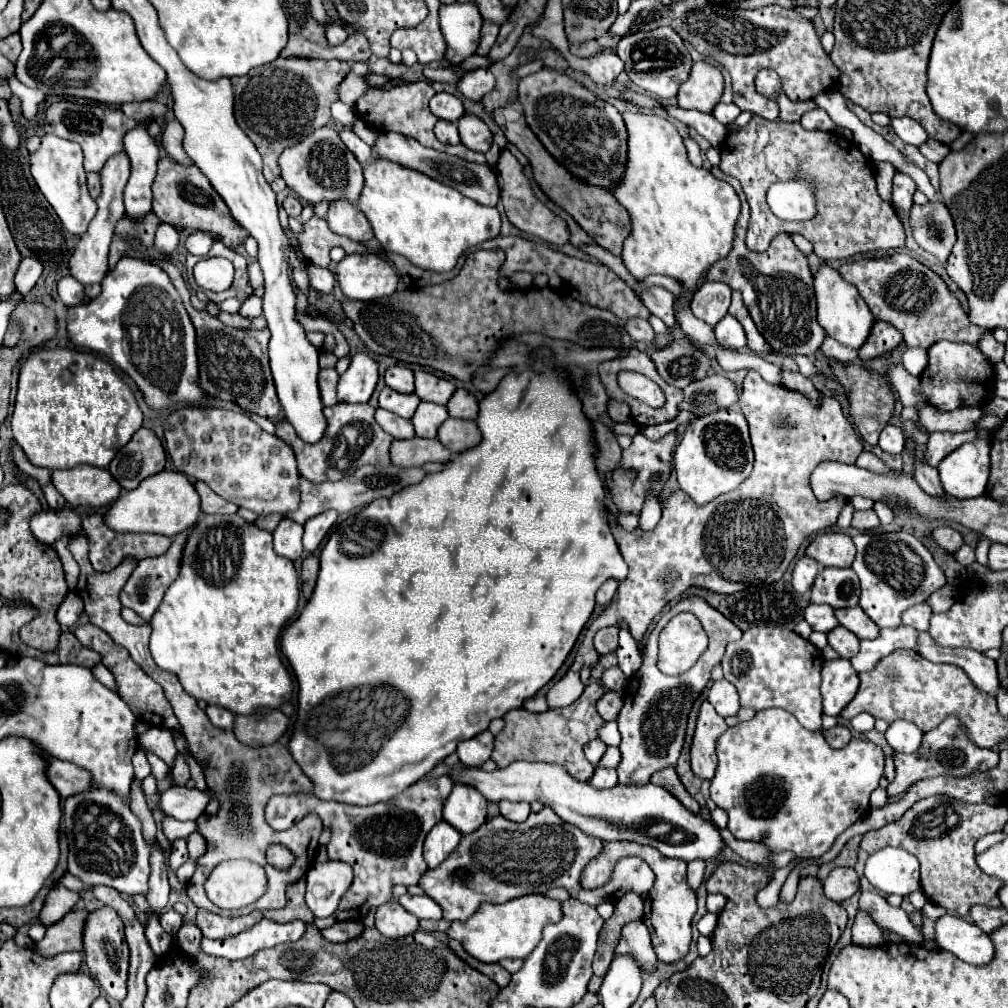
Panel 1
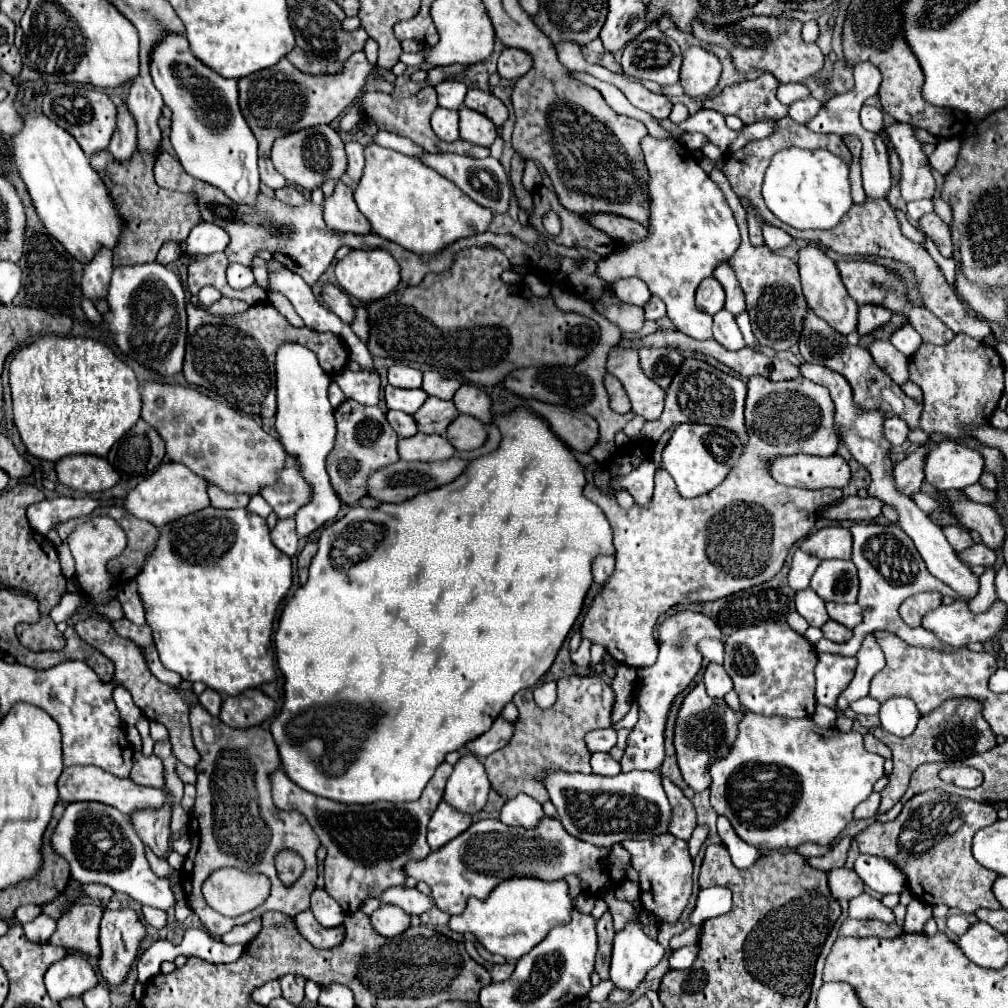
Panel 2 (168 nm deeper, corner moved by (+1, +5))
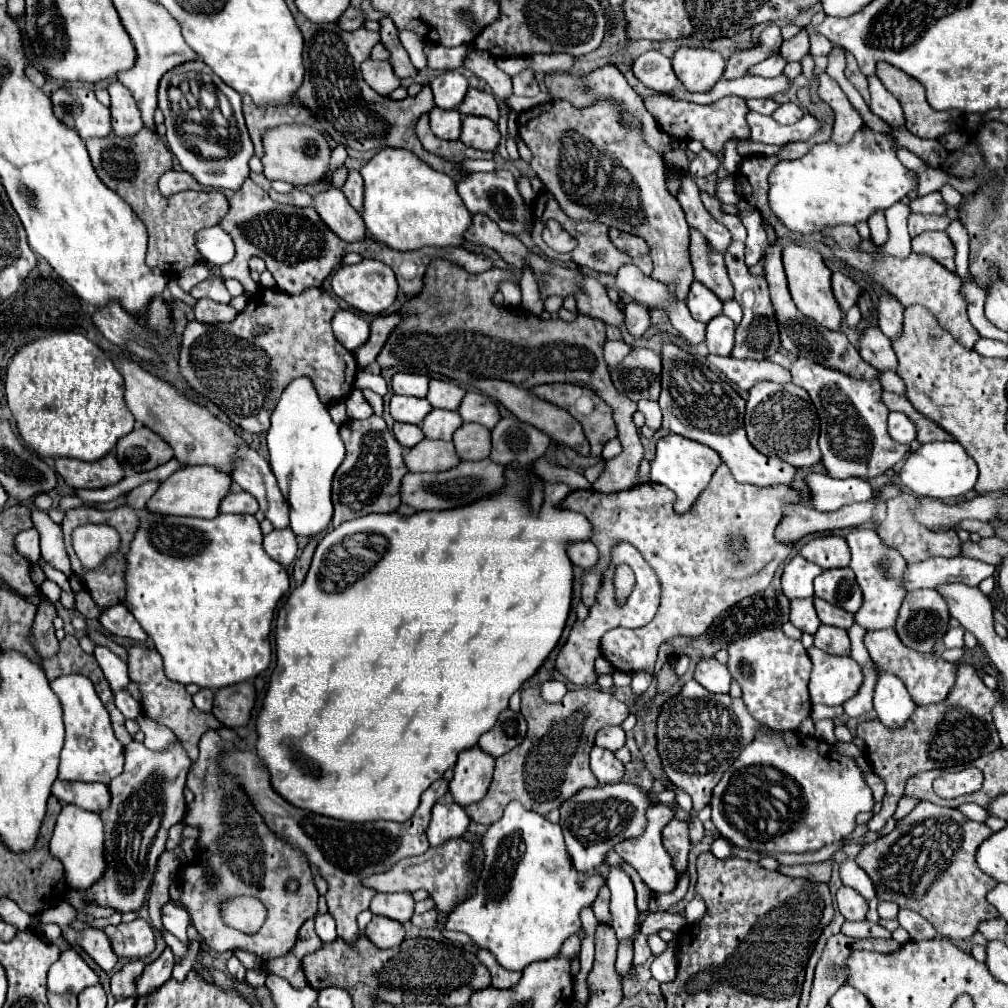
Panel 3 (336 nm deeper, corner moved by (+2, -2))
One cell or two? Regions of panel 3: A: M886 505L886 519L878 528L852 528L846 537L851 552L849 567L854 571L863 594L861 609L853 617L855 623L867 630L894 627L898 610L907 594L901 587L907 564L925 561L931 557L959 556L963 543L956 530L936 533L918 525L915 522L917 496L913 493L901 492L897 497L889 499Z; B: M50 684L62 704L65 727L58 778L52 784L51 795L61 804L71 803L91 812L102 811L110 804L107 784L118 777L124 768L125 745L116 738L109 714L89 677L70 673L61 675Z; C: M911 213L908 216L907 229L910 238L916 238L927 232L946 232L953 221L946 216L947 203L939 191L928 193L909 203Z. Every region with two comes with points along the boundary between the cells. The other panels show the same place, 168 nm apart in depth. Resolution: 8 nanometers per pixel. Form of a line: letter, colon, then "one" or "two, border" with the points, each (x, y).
A: two, border (875, 529), (879, 538), (888, 546), (892, 546), (907, 563)
B: two, border (58, 778), (68, 781), (102, 782), (106, 784)
C: two, border (911, 212), (928, 213), (945, 215)

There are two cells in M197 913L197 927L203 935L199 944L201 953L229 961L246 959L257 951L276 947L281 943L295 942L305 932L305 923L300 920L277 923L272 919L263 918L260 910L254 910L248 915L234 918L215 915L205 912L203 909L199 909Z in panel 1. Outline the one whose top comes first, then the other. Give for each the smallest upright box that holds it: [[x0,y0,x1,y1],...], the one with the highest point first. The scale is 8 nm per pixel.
[[197,909,263,940],[200,918,305,961]]

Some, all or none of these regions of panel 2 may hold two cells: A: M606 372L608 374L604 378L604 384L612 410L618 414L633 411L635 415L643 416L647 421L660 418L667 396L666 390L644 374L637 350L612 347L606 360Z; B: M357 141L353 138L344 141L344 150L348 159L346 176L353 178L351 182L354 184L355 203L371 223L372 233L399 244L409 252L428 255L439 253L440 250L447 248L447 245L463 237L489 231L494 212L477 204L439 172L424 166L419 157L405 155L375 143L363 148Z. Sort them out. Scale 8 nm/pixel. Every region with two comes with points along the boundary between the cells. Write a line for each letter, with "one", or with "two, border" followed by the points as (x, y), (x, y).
A: two, border (608, 374), (612, 374), (619, 380), (626, 392), (632, 410)
B: two, border (365, 148), (362, 173), (355, 184)

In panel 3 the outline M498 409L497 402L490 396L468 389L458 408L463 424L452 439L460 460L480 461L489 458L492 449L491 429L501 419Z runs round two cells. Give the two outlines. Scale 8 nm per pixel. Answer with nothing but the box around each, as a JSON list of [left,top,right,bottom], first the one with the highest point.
[[458,388,501,430],[452,422,491,461]]

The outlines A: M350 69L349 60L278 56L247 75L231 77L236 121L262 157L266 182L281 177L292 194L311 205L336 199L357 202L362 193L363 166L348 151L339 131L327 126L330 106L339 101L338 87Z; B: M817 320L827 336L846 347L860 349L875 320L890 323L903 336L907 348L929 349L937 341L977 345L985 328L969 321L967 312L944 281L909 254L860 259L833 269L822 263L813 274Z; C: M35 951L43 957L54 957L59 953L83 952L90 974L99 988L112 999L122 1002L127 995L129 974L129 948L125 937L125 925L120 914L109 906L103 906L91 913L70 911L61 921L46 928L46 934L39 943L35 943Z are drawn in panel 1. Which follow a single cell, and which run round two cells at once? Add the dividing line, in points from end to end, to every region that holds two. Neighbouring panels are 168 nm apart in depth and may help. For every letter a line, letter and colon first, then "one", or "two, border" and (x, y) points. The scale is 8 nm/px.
A: two, border (326, 126), (316, 128), (298, 142), (288, 146), (279, 155), (277, 166), (281, 176)
B: two, border (837, 269), (858, 291), (859, 296), (874, 320)
C: two, border (89, 913), (83, 926), (83, 951)

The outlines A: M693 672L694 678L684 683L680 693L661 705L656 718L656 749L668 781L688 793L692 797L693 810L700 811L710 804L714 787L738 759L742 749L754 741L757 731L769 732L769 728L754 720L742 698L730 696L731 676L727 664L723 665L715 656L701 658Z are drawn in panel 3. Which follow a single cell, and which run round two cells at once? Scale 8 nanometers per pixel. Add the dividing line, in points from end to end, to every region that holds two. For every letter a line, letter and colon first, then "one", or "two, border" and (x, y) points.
A: two, border (693, 679), (712, 693), (728, 694)

